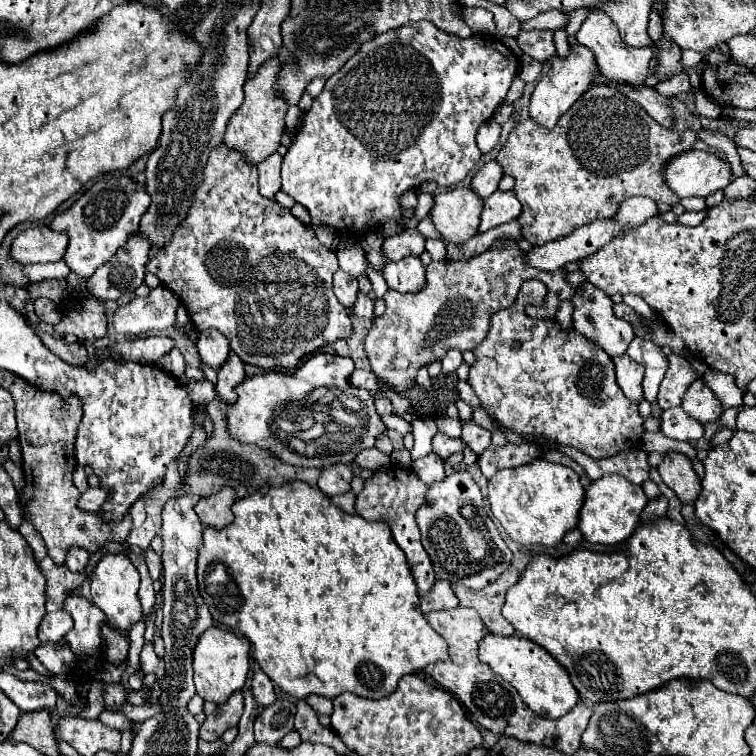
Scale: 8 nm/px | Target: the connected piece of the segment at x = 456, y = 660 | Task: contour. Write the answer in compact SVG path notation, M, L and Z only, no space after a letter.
M457 606L445 612L431 612L427 614L427 622L431 624L431 628L437 630L437 634L445 638L451 656L451 662L437 662L431 670L431 676L437 680L437 684L443 690L453 694L483 728L491 730L493 734L509 736L521 742L555 748L563 754L573 754L581 746L581 734L585 732L589 724L589 716L593 712L583 702L579 702L569 714L565 714L559 720L543 718L531 712L529 706L521 700L519 692L509 682L499 678L499 674L495 674L491 666L483 664L477 658L477 646L485 636L485 624L475 610Z

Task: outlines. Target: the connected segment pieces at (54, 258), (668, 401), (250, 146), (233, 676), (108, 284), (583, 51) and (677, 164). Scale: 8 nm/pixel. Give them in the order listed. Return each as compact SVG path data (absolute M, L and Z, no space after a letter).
M37 226L21 232L15 242L11 256L21 264L35 262L59 262L67 248L67 234L59 234L49 226Z
M679 354L669 356L669 368L665 372L665 378L659 386L657 404L661 410L679 406L683 400L683 394L689 390L691 382L697 380L697 370Z
M271 58L271 60L261 64L261 68L257 70L257 74L253 78L249 78L245 82L245 86L243 86L245 100L243 100L241 108L231 116L231 120L227 124L225 138L223 138L223 142L229 148L239 150L243 154L245 162L253 164L253 166L263 162L269 154L277 152L281 134L285 130L287 104L275 98L275 78L277 78L277 74L279 74L279 62L275 58Z
M211 626L205 630L193 650L193 670L197 694L209 702L225 704L227 698L245 686L249 674L249 642L231 630Z
M131 234L127 242L115 252L111 262L99 266L91 278L87 278L89 294L103 300L117 300L121 294L131 294L143 284L145 264L149 260L151 244L139 234Z
M575 44L569 48L569 54L565 58L561 56L553 56L551 58L551 70L547 72L547 76L543 76L533 94L531 94L531 104L529 104L529 116L535 118L535 122L539 122L545 128L553 128L557 124L557 120L561 118L561 114L565 114L571 104L591 88L593 84L593 72L597 70L597 60L595 54L591 54L591 50L587 50L587 46L583 44Z
M689 150L673 158L663 168L665 182L679 196L709 196L729 186L733 174L729 162L713 152Z

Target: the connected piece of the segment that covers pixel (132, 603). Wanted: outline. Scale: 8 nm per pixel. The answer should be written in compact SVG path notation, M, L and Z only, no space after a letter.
M107 554L99 560L99 564L93 570L91 600L107 616L107 626L125 636L129 634L133 624L143 620L143 608L137 598L137 588L139 588L139 572L125 554Z

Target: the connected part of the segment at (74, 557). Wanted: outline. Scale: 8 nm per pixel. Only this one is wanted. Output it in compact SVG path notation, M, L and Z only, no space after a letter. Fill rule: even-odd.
M71 548L69 554L67 554L67 560L65 560L65 566L73 572L83 572L83 568L87 566L89 562L89 552L87 550L81 550L81 548Z

